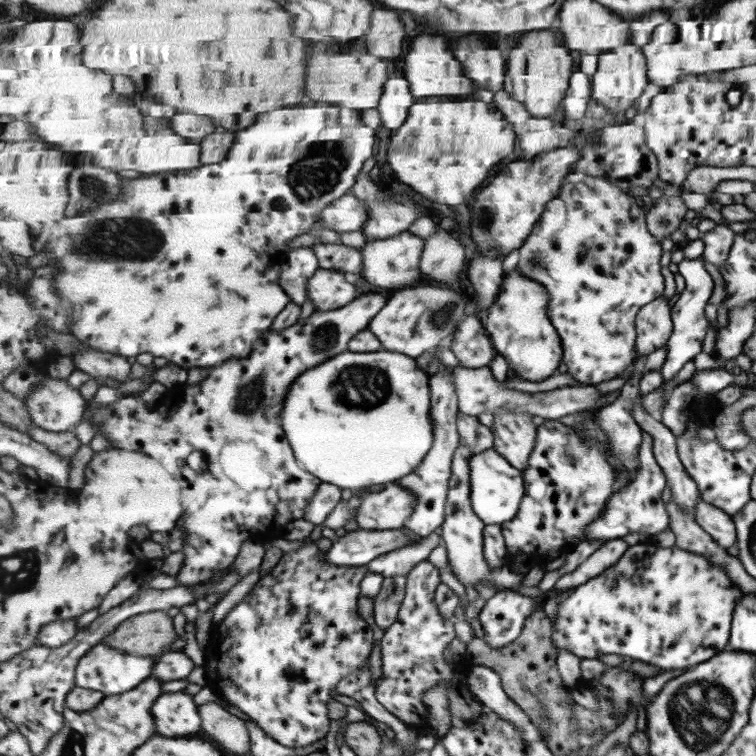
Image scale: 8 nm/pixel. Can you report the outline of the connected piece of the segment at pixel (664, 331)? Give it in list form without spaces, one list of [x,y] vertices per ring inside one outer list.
[[[659,297],[643,306],[636,318],[638,353],[647,356],[665,347],[674,330],[673,307],[669,298]]]

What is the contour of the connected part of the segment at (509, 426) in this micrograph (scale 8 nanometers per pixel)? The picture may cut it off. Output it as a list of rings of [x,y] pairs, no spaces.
[[[501,407],[494,416],[495,421],[491,425],[495,434],[494,449],[513,466],[525,470],[530,465],[531,454],[538,441],[540,426],[533,422],[535,415]]]

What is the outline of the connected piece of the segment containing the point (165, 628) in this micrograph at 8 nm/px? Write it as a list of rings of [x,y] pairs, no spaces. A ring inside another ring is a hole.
[[[151,611],[125,620],[103,643],[132,655],[157,656],[177,640],[172,618],[165,611]]]

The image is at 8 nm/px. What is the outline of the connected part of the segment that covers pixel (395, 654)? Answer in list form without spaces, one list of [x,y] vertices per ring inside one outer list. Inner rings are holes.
[[[421,562],[408,574],[406,597],[398,619],[385,631],[382,643],[384,676],[377,685],[376,697],[379,702],[409,725],[421,733],[432,734],[430,707],[426,703],[426,694],[435,686],[449,686],[449,704],[453,714],[453,726],[465,723],[486,711],[483,703],[473,693],[467,678],[473,672],[474,665],[465,658],[449,661],[445,650],[455,639],[455,621],[447,619],[439,610],[436,602],[436,590],[441,584],[441,572],[431,562]]]

